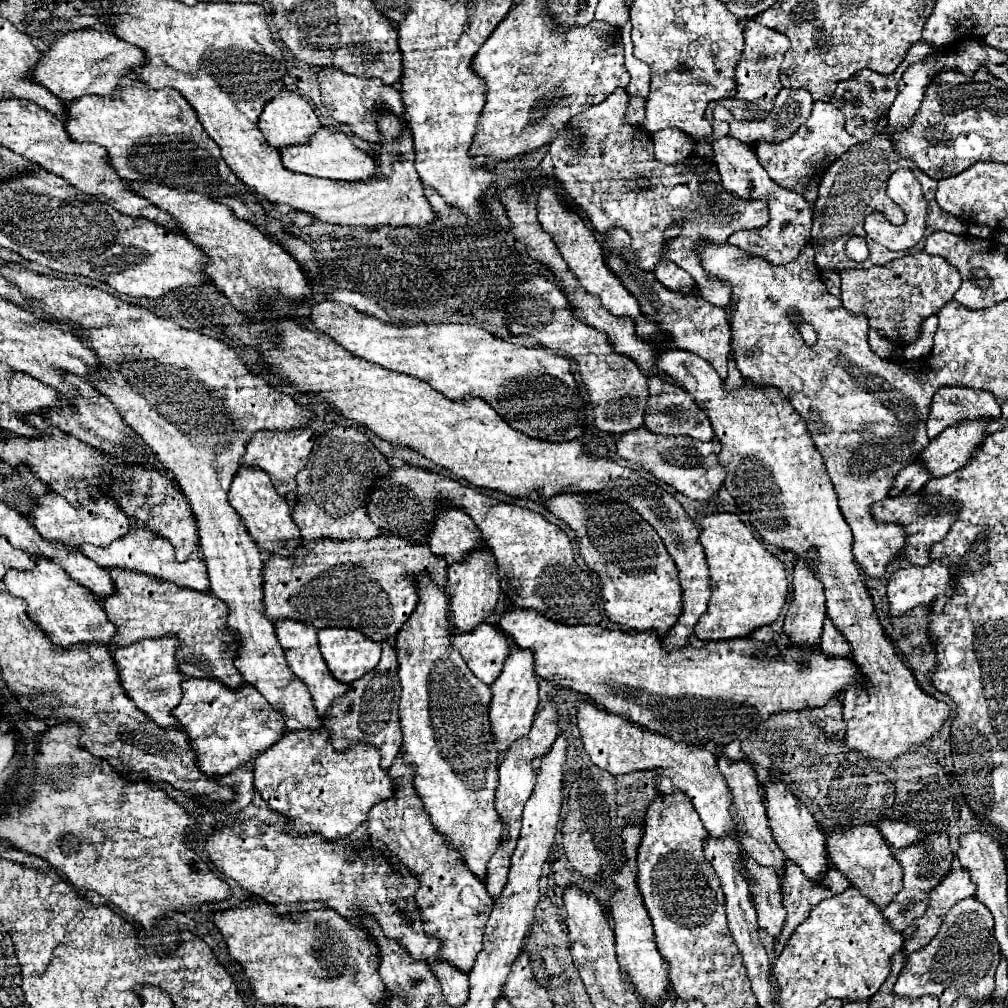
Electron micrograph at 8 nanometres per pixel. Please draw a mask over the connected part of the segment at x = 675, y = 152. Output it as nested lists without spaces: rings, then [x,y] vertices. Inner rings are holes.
[[[664,128],[652,136],[654,156],[666,164],[678,164],[688,154],[692,154],[696,142],[676,128]]]

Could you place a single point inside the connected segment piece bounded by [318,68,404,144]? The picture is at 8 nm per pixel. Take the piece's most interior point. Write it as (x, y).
(350, 99)

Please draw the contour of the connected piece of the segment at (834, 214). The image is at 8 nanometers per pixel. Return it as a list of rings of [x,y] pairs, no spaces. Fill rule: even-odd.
[[[880,134],[868,142],[852,146],[846,154],[842,154],[822,176],[818,188],[818,200],[814,204],[814,226],[812,226],[812,240],[810,246],[816,252],[816,266],[822,272],[836,270],[844,272],[848,268],[870,268],[874,264],[886,264],[894,258],[900,258],[902,252],[884,250],[884,246],[876,244],[864,232],[864,218],[874,212],[882,212],[892,224],[904,222],[902,208],[886,196],[886,182],[892,172],[902,168],[906,160],[902,160],[894,150],[888,134]],[[850,236],[862,236],[868,242],[870,258],[866,262],[854,262],[846,256],[844,244]]]

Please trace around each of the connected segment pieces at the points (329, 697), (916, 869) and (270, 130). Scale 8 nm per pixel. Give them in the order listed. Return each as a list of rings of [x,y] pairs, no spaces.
[[[278,620],[274,624],[276,628],[276,636],[278,636],[278,642],[284,650],[284,656],[286,656],[286,664],[288,668],[306,684],[310,696],[312,696],[312,702],[314,702],[314,708],[316,712],[324,718],[324,714],[330,710],[332,702],[340,696],[344,696],[348,692],[348,684],[342,684],[338,682],[332,672],[328,670],[320,650],[318,650],[318,638],[316,638],[316,628],[312,626],[306,626],[302,622],[296,622],[296,620]]]
[[[942,832],[928,834],[928,838],[926,838],[924,842],[916,844],[916,846],[908,846],[908,848],[904,848],[904,850],[894,850],[894,848],[892,848],[892,852],[894,852],[894,856],[896,856],[896,860],[900,862],[900,866],[904,868],[904,888],[900,890],[900,894],[896,894],[896,902],[892,902],[890,906],[886,906],[886,908],[882,910],[882,914],[884,914],[892,924],[896,924],[896,920],[898,920],[898,918],[896,918],[898,908],[900,908],[902,904],[906,904],[906,902],[912,902],[912,906],[908,906],[908,914],[912,916],[912,920],[924,914],[924,910],[926,910],[926,906],[928,906],[928,898],[926,898],[926,896],[928,896],[928,892],[930,892],[934,886],[940,884],[940,880],[942,880],[946,874],[950,874],[952,864],[954,864],[954,852],[950,850],[950,840],[948,840],[948,836],[942,834]]]
[[[284,90],[268,102],[258,120],[258,128],[270,146],[284,148],[296,142],[308,142],[322,124],[302,96]]]

